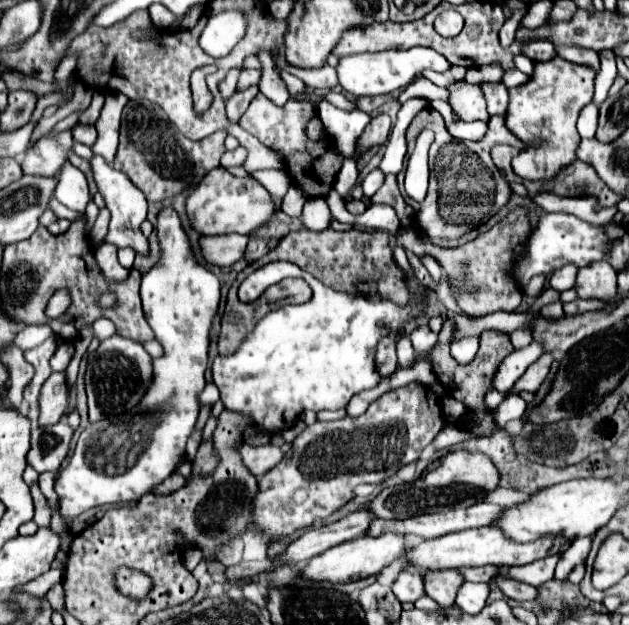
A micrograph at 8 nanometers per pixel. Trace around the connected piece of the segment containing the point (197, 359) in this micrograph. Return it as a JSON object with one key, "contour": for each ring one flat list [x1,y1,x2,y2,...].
{"contour":[[162,209,162,213,158,215,156,231,162,247,162,259,156,267,152,267,142,277,140,295,142,295,144,317,152,327,156,341,164,347,164,355,152,359,152,367,154,367,152,381,148,385,148,391,140,399,140,405,132,407,126,413,114,415,110,419,90,423,82,431,74,455,70,457,66,469,58,475,54,487,58,495,58,513,66,525,92,507,116,505,116,503,138,503,142,495,150,493,156,485,160,485,166,477,170,477,176,471,176,465,186,451,186,441,192,435,198,419,198,409,200,409,198,395,204,389,204,371,208,367,208,345,210,345,208,333,212,327,212,319,218,313,220,283,216,275,200,267,190,255,188,237,184,235,184,229,174,209]]}

